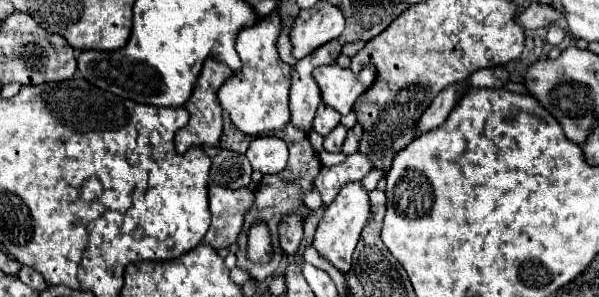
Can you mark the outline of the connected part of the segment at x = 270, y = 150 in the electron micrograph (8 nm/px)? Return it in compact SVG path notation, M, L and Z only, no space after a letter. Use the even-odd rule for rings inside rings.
M260 136L252 140L246 156L254 170L262 174L276 174L288 162L288 148L276 136Z

